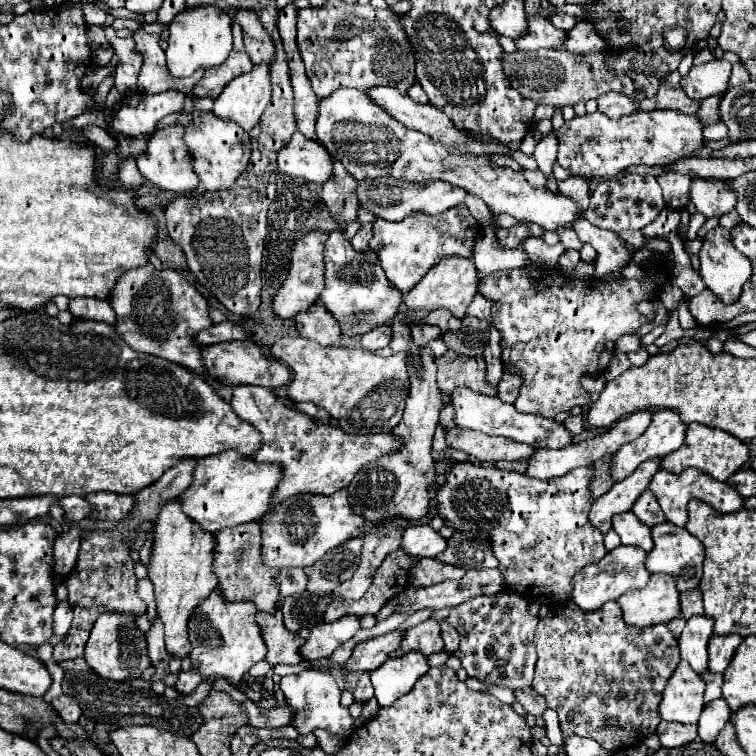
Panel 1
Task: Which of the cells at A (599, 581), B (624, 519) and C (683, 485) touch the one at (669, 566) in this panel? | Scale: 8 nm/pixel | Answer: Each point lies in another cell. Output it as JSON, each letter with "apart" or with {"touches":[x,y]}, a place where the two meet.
{"A":{"touches":[645,564]},"B":{"touches":[652,541]},"C":{"touches":[674,524]}}

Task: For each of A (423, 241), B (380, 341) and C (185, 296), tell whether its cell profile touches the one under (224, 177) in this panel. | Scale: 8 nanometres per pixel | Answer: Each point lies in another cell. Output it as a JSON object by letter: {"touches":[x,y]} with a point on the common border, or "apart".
{"A":"apart","B":"apart","C":"apart"}

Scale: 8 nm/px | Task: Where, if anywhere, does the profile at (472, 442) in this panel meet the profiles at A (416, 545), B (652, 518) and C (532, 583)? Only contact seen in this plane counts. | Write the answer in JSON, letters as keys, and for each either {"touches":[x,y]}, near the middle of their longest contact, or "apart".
{"A":"apart","B":"apart","C":{"touches":[477,462]}}

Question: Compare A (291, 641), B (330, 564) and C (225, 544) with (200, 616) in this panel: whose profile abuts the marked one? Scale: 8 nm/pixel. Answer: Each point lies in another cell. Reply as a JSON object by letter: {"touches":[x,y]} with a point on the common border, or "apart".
{"A":{"touches":[260,633]},"B":"apart","C":{"touches":[236,600]}}

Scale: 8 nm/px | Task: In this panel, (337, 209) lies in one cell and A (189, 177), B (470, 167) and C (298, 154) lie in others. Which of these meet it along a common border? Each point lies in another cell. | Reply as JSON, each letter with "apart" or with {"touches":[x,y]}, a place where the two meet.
{"A":"apart","B":{"touches":[347,170]},"C":{"touches":[331,176]}}

